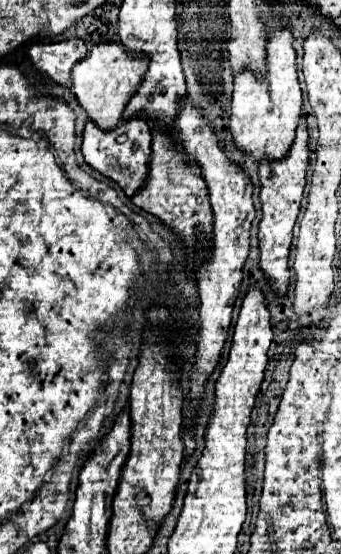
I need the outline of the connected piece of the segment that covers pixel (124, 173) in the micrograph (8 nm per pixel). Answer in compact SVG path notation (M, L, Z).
M139 112L129 120L121 120L119 126L113 130L101 130L93 120L87 120L83 130L81 152L91 168L117 182L127 196L133 196L135 190L139 190L139 186L145 182L147 162L151 154L151 128L145 114Z

